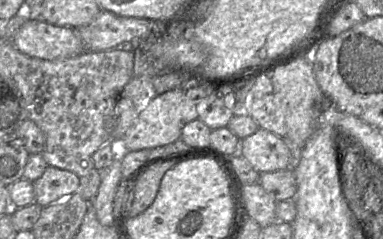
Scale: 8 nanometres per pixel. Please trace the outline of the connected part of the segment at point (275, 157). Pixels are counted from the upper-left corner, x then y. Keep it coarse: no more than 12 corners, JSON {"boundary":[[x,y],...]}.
{"boundary":[[263,128],[238,153],[259,173],[286,170],[291,150]]}

